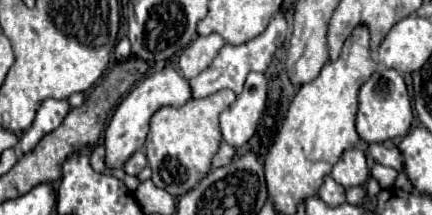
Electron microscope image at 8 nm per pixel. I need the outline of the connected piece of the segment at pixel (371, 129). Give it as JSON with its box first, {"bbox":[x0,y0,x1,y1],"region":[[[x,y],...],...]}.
{"bbox":[355,65,413,143],"region":[[[381,65],[359,89],[359,111],[355,123],[359,137],[365,143],[381,143],[387,139],[407,135],[411,123],[413,123],[413,111],[403,77],[395,69],[387,69]]]}

